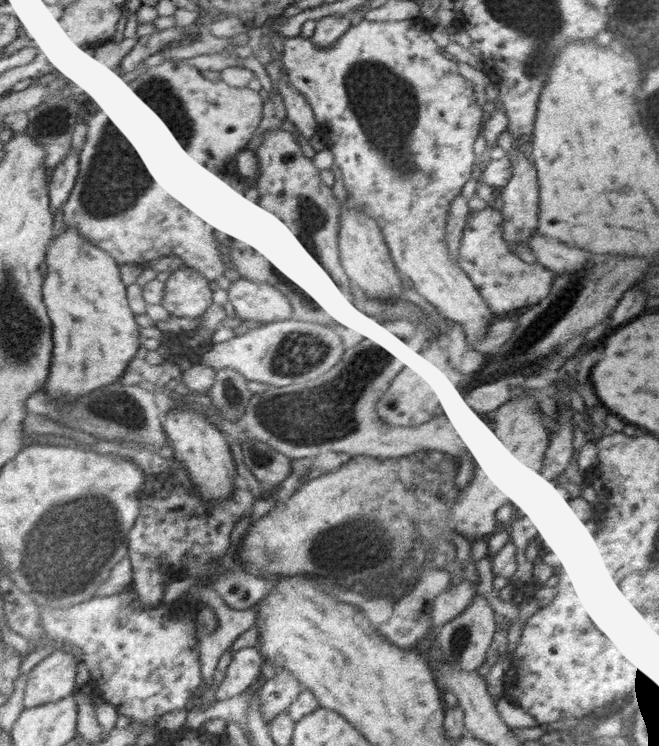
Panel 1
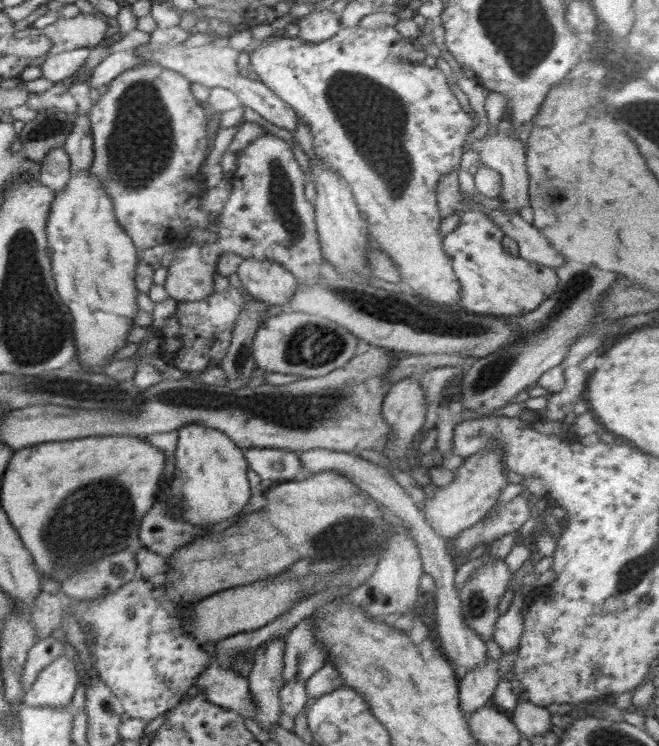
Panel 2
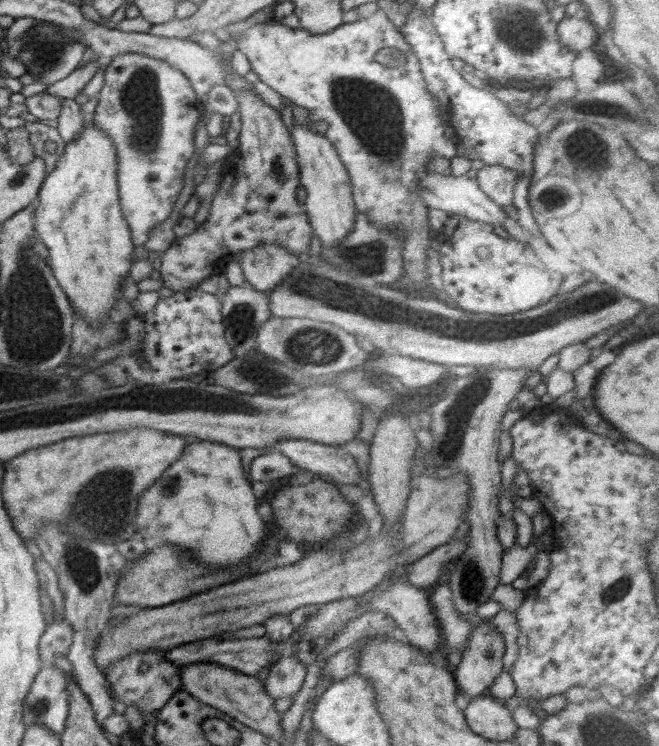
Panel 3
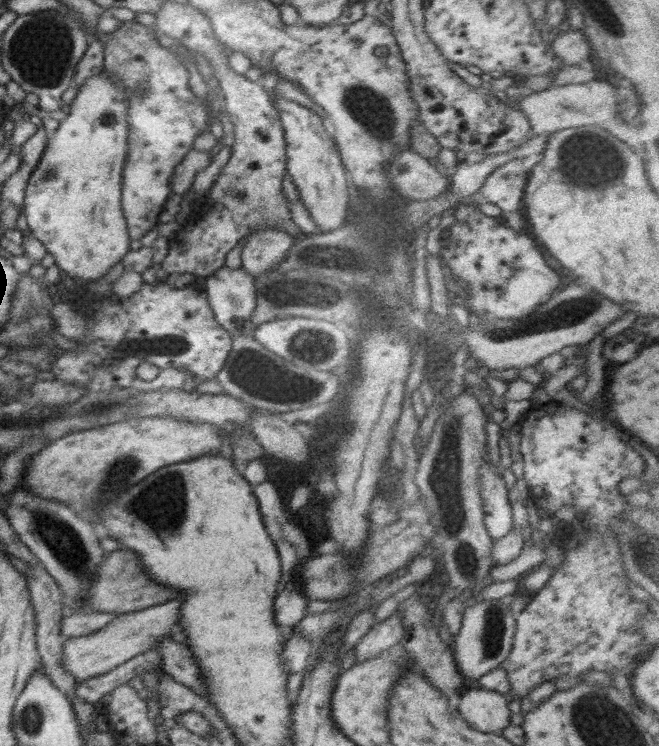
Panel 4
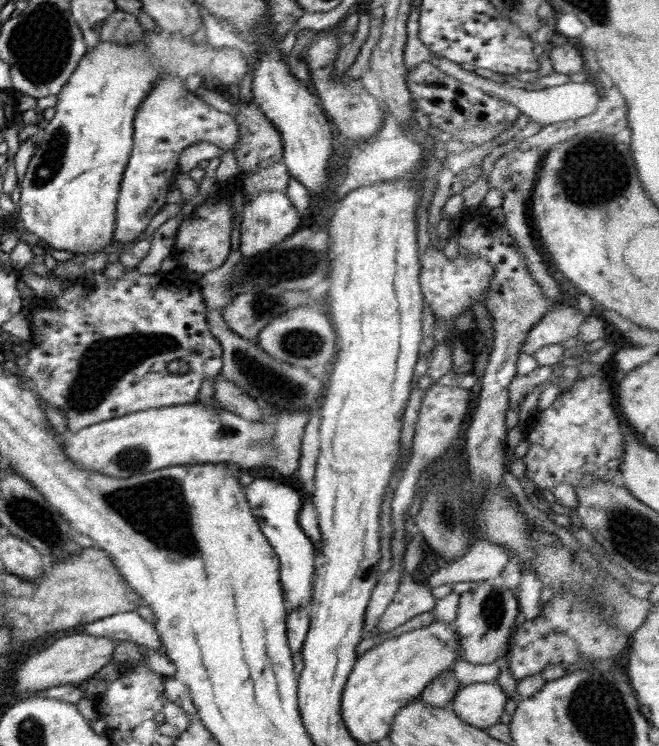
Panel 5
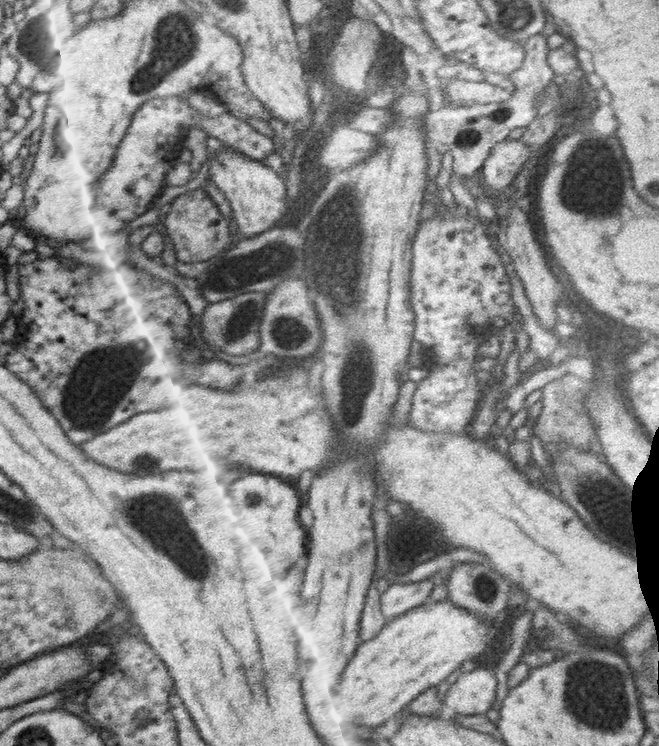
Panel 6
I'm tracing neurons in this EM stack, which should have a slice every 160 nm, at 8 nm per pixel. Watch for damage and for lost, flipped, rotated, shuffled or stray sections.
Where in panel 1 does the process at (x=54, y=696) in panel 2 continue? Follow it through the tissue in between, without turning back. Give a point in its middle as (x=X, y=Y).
(x=55, y=679)

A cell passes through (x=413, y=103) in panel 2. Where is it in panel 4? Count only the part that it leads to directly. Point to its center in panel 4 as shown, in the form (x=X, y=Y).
(x=368, y=98)

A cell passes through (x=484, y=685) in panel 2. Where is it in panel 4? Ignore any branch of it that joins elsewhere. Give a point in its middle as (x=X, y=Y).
(x=487, y=634)

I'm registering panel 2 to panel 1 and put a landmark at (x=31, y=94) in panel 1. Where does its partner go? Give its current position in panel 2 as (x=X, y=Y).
(x=41, y=84)

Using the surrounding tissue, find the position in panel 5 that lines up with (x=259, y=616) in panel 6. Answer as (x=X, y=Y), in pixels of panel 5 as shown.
(x=256, y=610)

